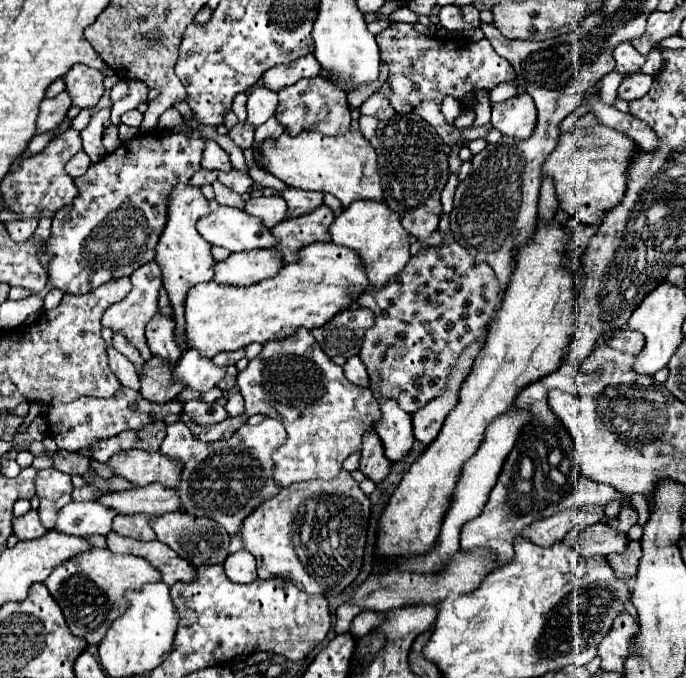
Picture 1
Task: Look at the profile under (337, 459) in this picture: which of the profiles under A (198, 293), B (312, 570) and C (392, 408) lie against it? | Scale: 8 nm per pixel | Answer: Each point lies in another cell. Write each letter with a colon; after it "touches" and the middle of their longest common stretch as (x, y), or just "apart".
A: touches (288, 335)
B: touches (313, 479)
C: touches (377, 410)

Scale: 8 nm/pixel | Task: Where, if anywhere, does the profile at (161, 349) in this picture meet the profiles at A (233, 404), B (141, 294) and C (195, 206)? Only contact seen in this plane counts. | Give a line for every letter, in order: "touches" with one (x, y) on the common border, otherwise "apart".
A: apart
B: touches (145, 335)
C: touches (175, 335)

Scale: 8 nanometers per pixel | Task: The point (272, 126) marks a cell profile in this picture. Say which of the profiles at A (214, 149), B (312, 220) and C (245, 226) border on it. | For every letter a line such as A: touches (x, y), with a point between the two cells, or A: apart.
A: apart
B: apart
C: apart

